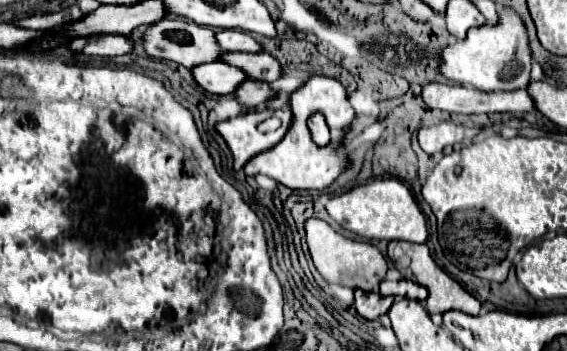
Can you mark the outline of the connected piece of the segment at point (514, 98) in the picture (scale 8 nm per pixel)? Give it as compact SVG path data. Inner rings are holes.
M426 83L422 99L432 109L450 113L492 113L492 111L530 111L534 109L526 89L482 93L472 87L446 83Z

